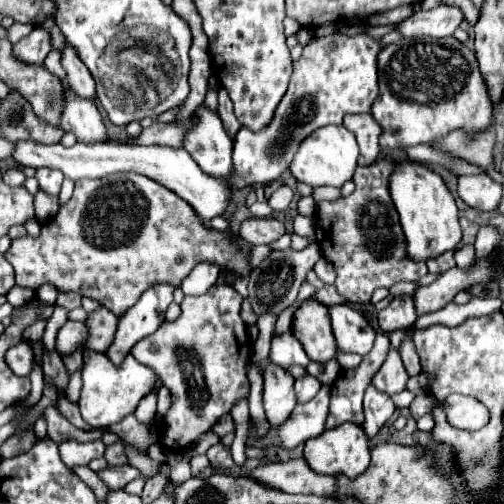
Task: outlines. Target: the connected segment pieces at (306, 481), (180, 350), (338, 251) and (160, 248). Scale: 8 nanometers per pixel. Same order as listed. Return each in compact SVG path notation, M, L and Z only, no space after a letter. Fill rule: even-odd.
M290 458L288 462L262 464L250 472L260 484L270 484L288 494L316 494L332 498L336 494L336 478L316 474L308 468L304 458Z
M216 284L202 296L186 296L176 322L164 322L154 334L130 350L134 358L152 368L172 392L172 406L164 416L160 444L166 450L186 450L210 426L232 410L236 400L248 396L247 366L251 358L247 326L240 318L242 296L228 284Z
M380 158L370 168L356 168L356 190L336 202L318 202L316 240L324 256L336 266L336 288L350 304L368 304L376 288L390 288L402 280L418 280L428 274L426 264L414 264L406 256L406 244L392 204L388 182L396 162Z
M120 172L98 180L76 180L72 198L60 206L58 214L50 222L42 224L40 234L26 234L22 238L16 238L4 258L14 266L18 286L38 290L42 284L52 284L58 292L78 292L82 296L94 298L116 316L122 316L126 308L132 308L142 292L150 288L150 284L170 282L174 286L180 286L184 276L196 264L206 260L238 276L246 276L250 272L250 264L246 260L248 252L240 252L234 248L230 232L206 228L194 214L190 204L186 204L180 196L176 196L162 184L134 172Z

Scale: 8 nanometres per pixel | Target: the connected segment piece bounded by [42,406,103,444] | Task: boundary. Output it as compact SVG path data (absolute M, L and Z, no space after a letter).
M54 406L44 408L42 416L46 418L46 424L48 424L48 438L54 440L56 444L60 444L62 440L68 440L68 438L76 438L76 440L86 442L86 440L96 440L103 435L103 429L92 429L92 432L78 430Z

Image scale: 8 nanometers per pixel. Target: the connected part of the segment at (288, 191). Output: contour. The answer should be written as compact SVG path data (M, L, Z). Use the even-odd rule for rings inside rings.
M283 185L278 188L268 200L268 204L274 211L287 210L294 196L295 190Z

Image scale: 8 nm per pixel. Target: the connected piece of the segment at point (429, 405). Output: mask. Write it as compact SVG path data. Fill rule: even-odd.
M421 394L415 397L409 406L410 413L415 420L418 420L423 416L423 414L430 413L433 408L438 405L436 399L431 399L428 397L431 395Z

